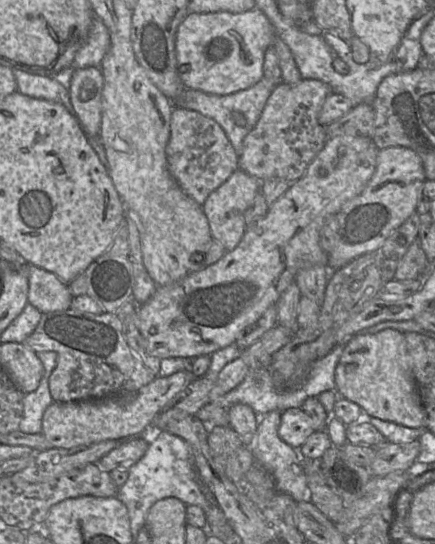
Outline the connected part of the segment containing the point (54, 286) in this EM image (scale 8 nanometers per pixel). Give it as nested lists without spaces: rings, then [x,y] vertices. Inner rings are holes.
[[[33,265],[16,266],[29,281],[28,304],[42,314],[63,311],[71,307],[72,295],[65,283],[55,274]]]

